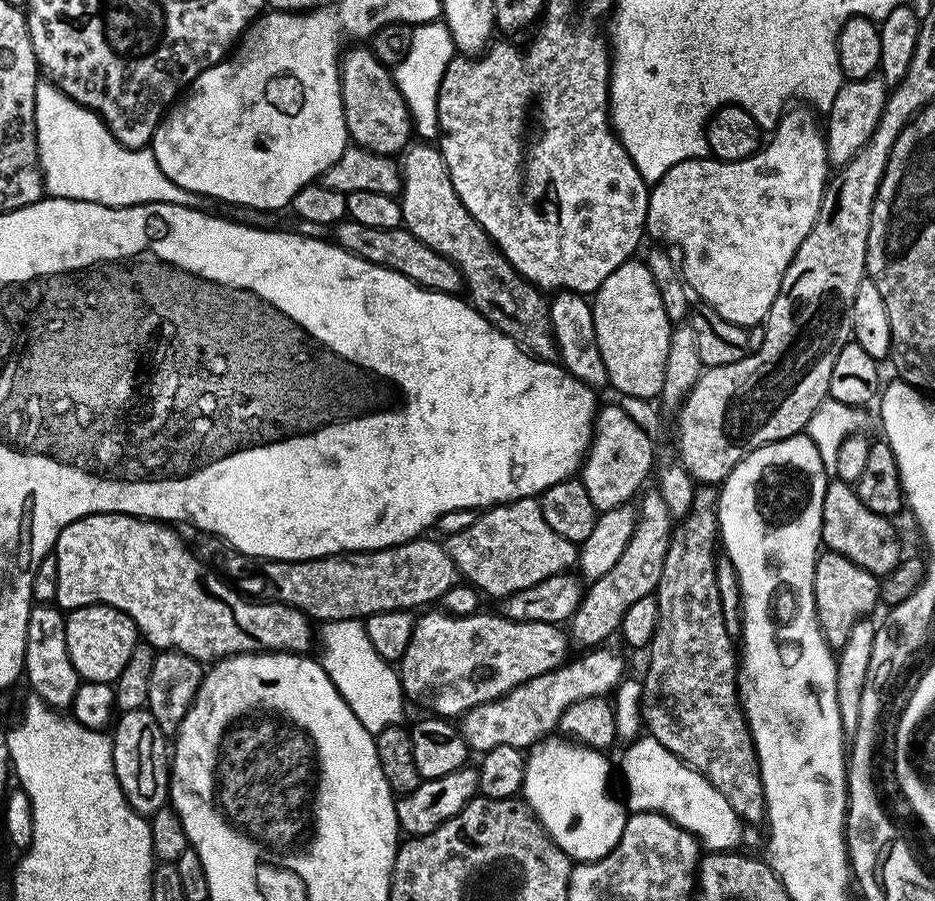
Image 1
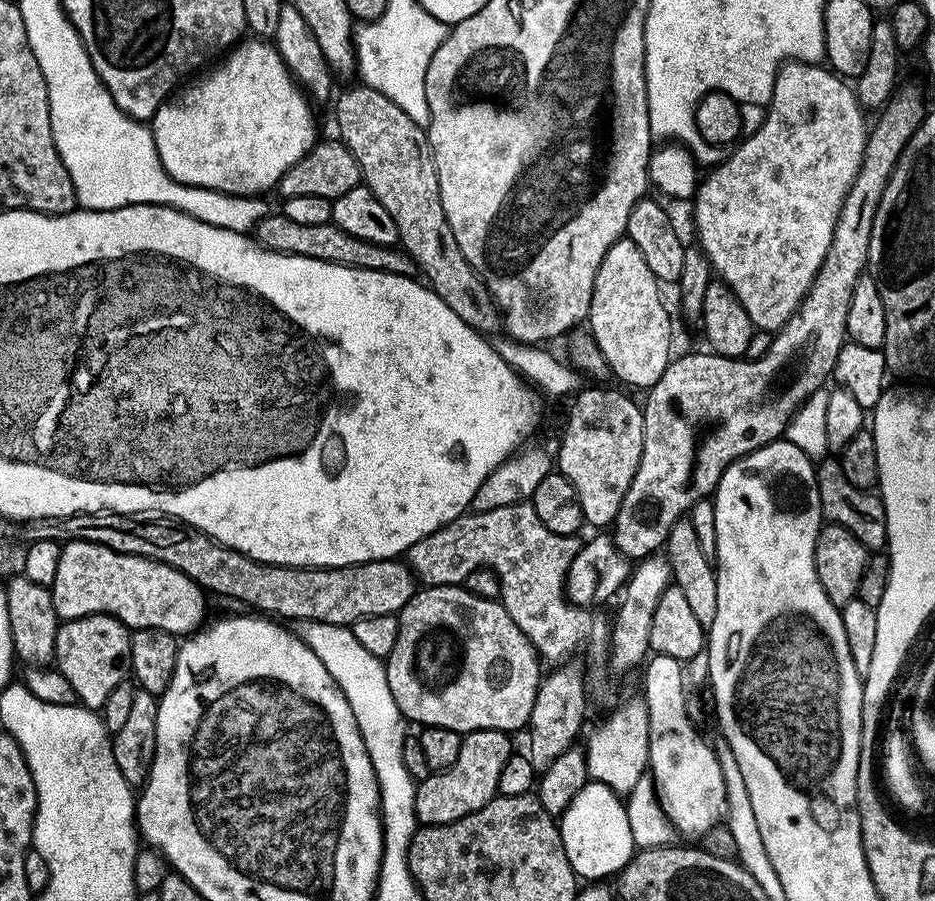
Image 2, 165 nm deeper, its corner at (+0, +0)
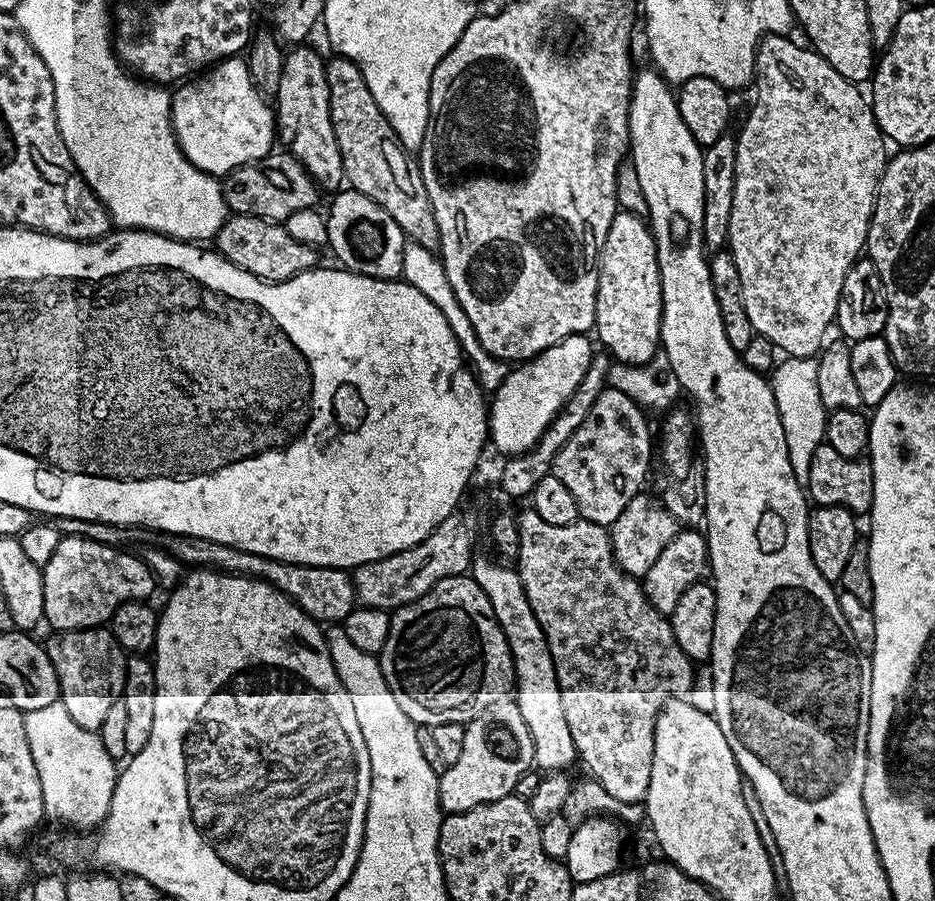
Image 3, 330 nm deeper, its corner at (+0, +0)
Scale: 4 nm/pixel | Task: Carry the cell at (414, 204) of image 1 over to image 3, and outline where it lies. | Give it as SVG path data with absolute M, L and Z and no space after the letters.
M339 54L331 58L333 60L329 59L324 69L326 86L330 86L330 118L334 138L342 154L345 181L355 191L378 202L378 206L382 206L382 210L386 210L386 214L398 222L405 237L413 243L424 248L439 249L438 222L434 222L434 210L426 194L426 182L422 182L419 163L413 153L400 144L390 122L382 110L378 110L378 102L374 102L374 94L370 94L360 67Z

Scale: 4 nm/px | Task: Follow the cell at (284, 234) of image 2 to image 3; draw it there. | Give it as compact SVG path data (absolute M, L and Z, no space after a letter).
M229 215L224 225L216 231L214 248L234 266L254 274L260 280L274 284L294 278L303 272L309 272L318 264L317 249L298 242L298 238L290 238L283 223L263 220L257 216Z

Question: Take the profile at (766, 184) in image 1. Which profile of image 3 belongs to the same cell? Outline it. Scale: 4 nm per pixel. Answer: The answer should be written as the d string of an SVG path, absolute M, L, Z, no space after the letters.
M787 35L765 36L756 47L754 69L754 89L756 101L748 112L748 121L741 126L736 136L736 177L734 178L734 210L730 210L730 230L728 231L727 251L732 253L738 266L738 278L742 278L742 302L746 306L746 318L750 318L755 335L765 336L785 357L815 357L825 343L824 335L828 327L833 327L838 298L842 294L842 282L853 264L861 259L868 243L868 225L872 223L872 210L876 206L876 187L884 172L885 137L872 113L871 103L860 93L861 89L852 81L842 78L830 62L826 62L811 47L803 43L795 44Z

